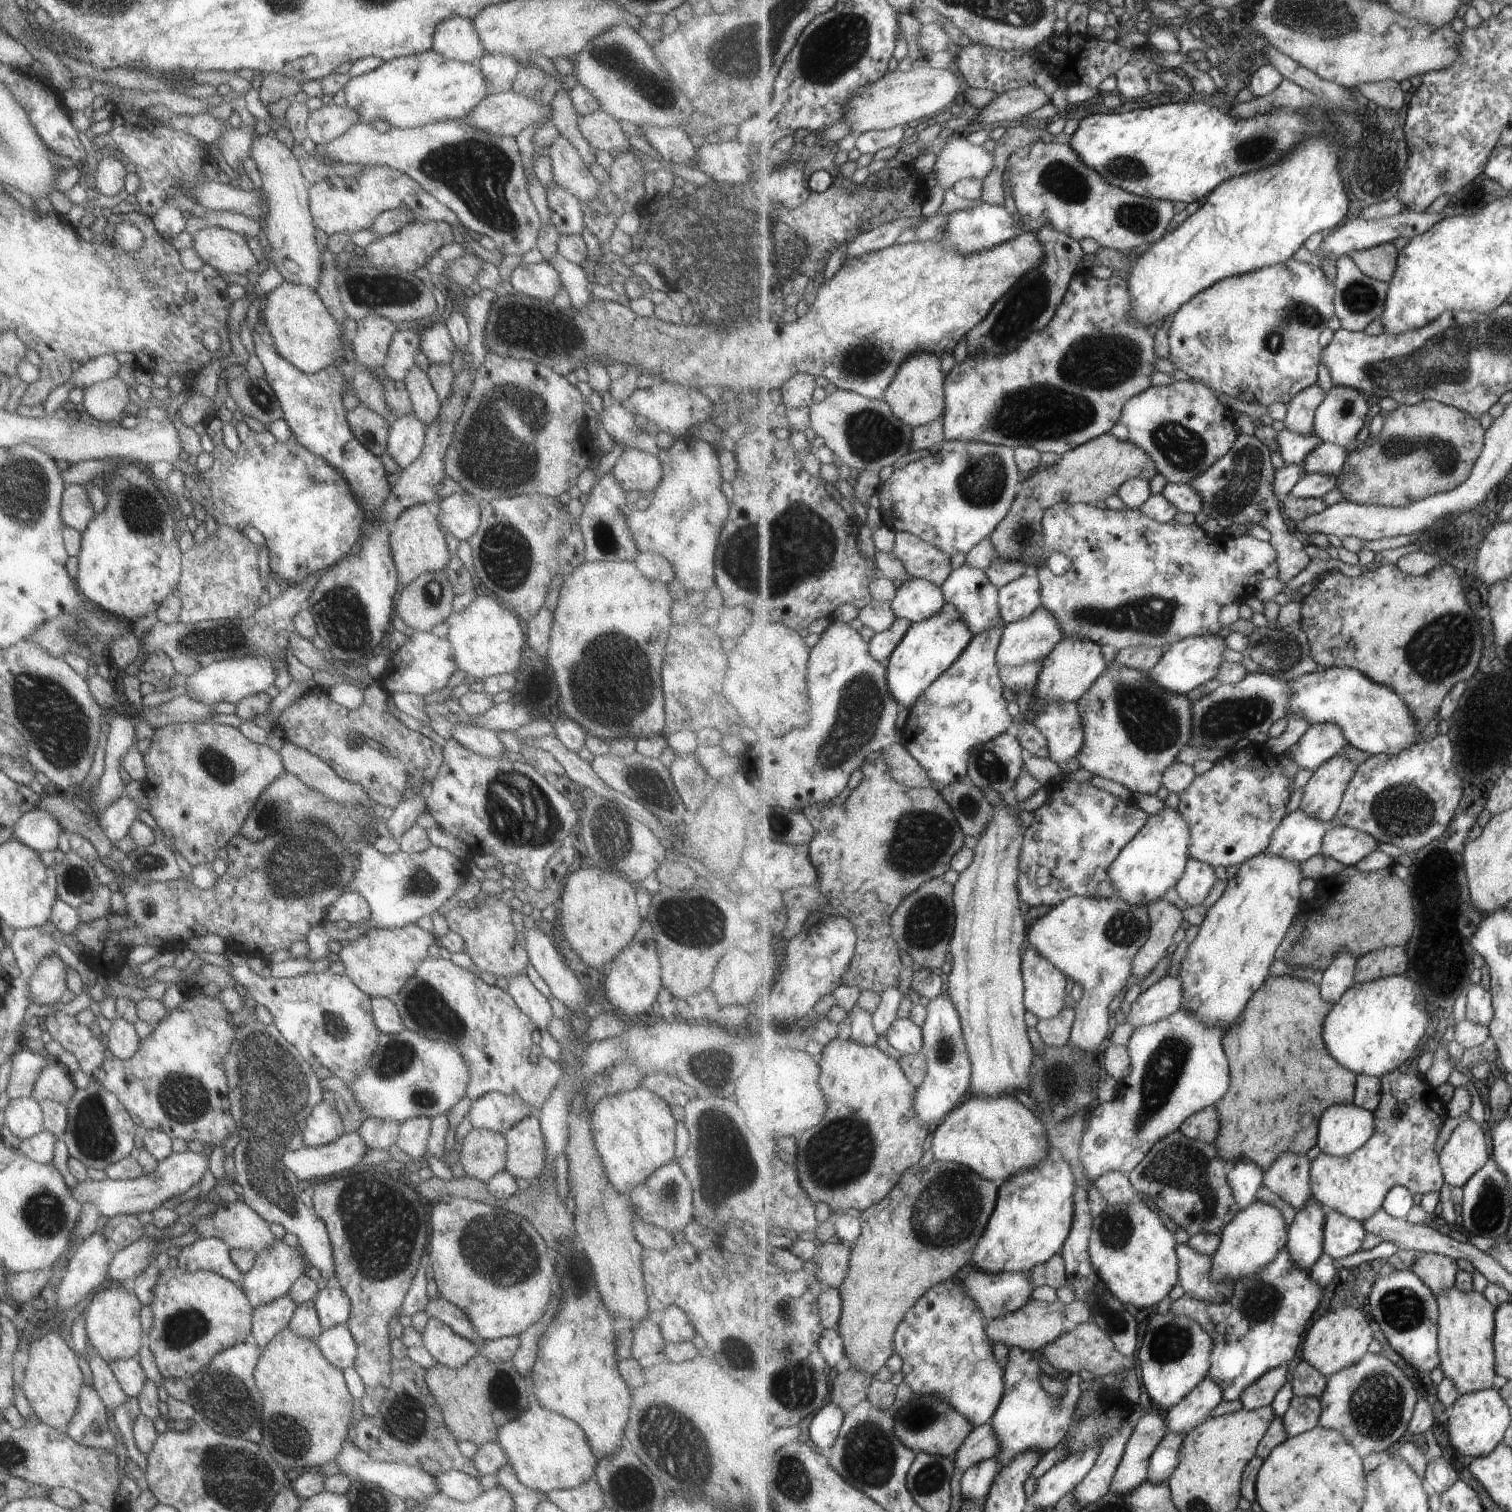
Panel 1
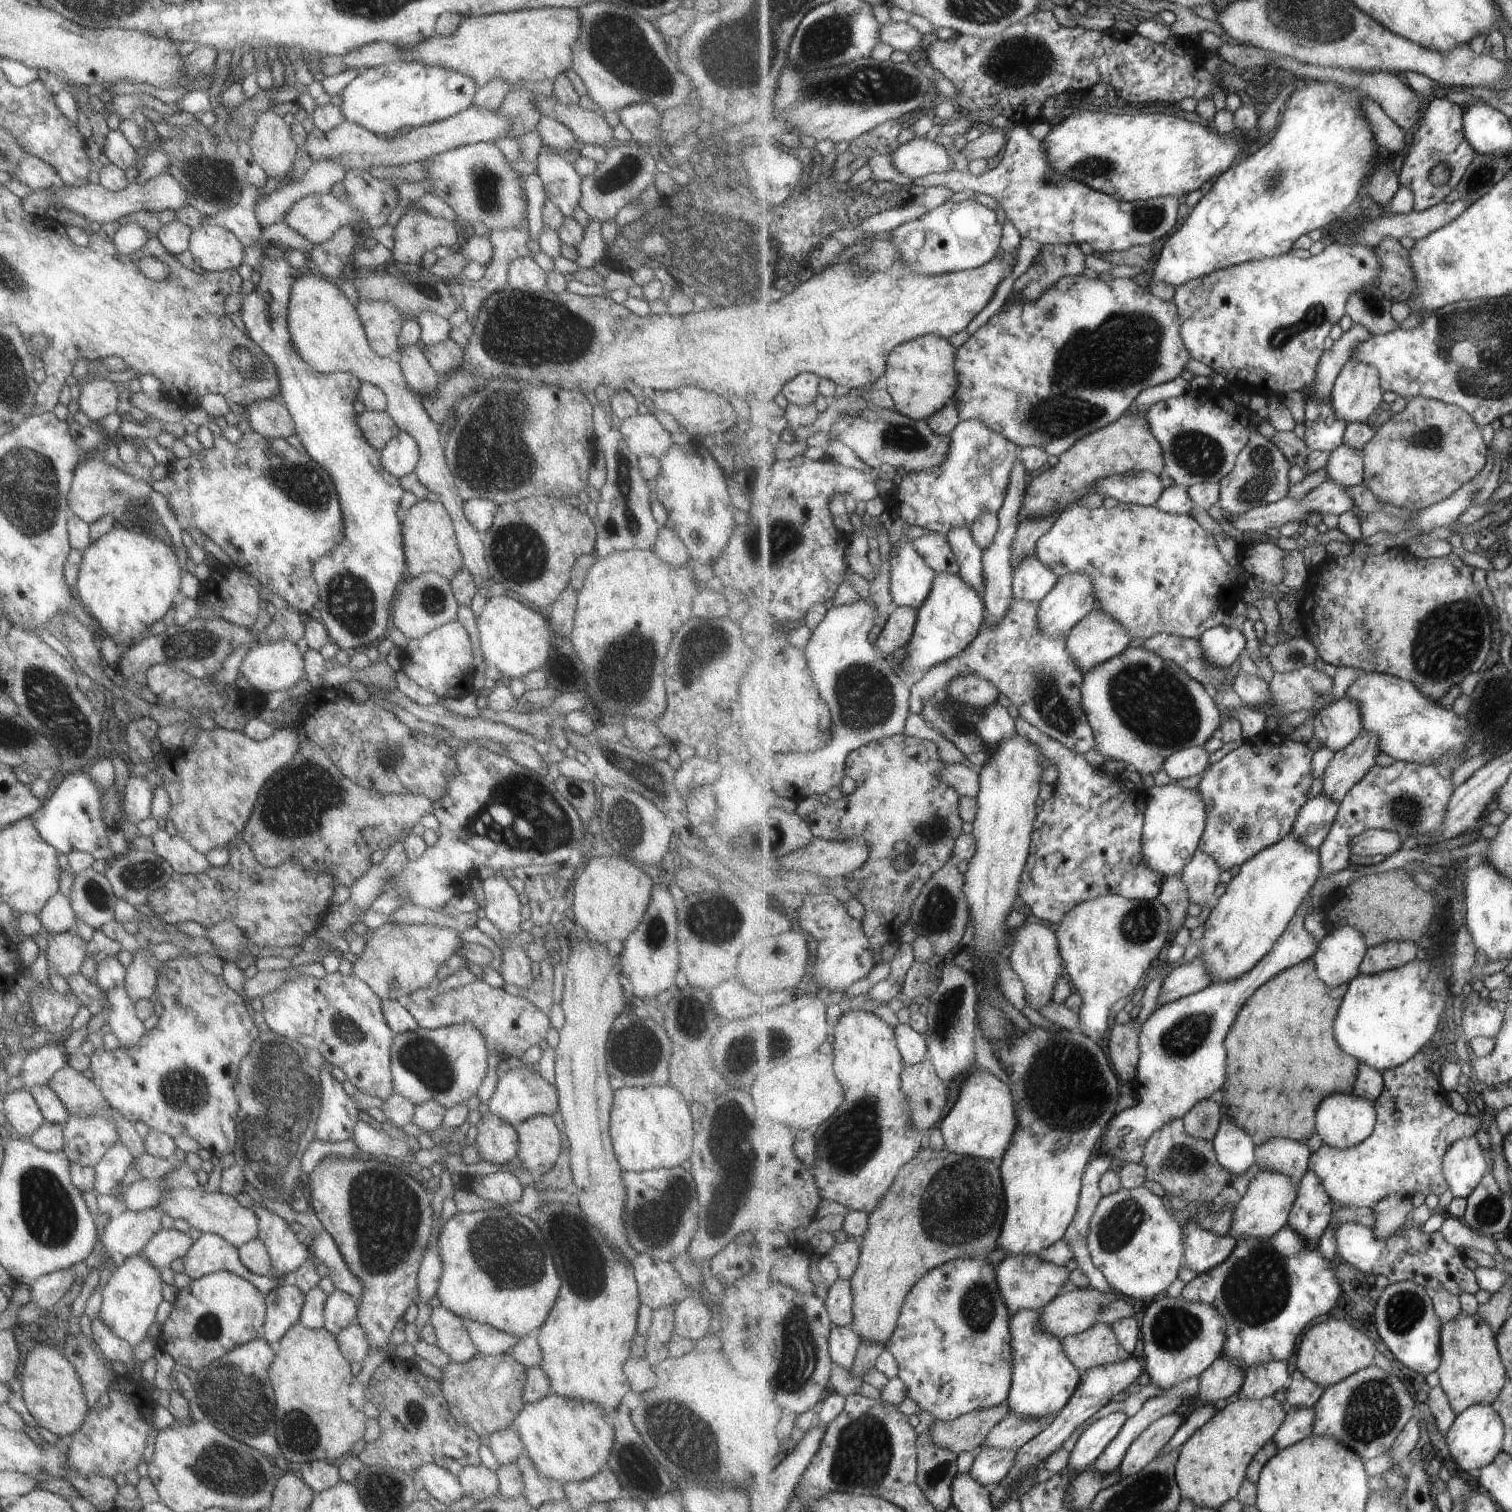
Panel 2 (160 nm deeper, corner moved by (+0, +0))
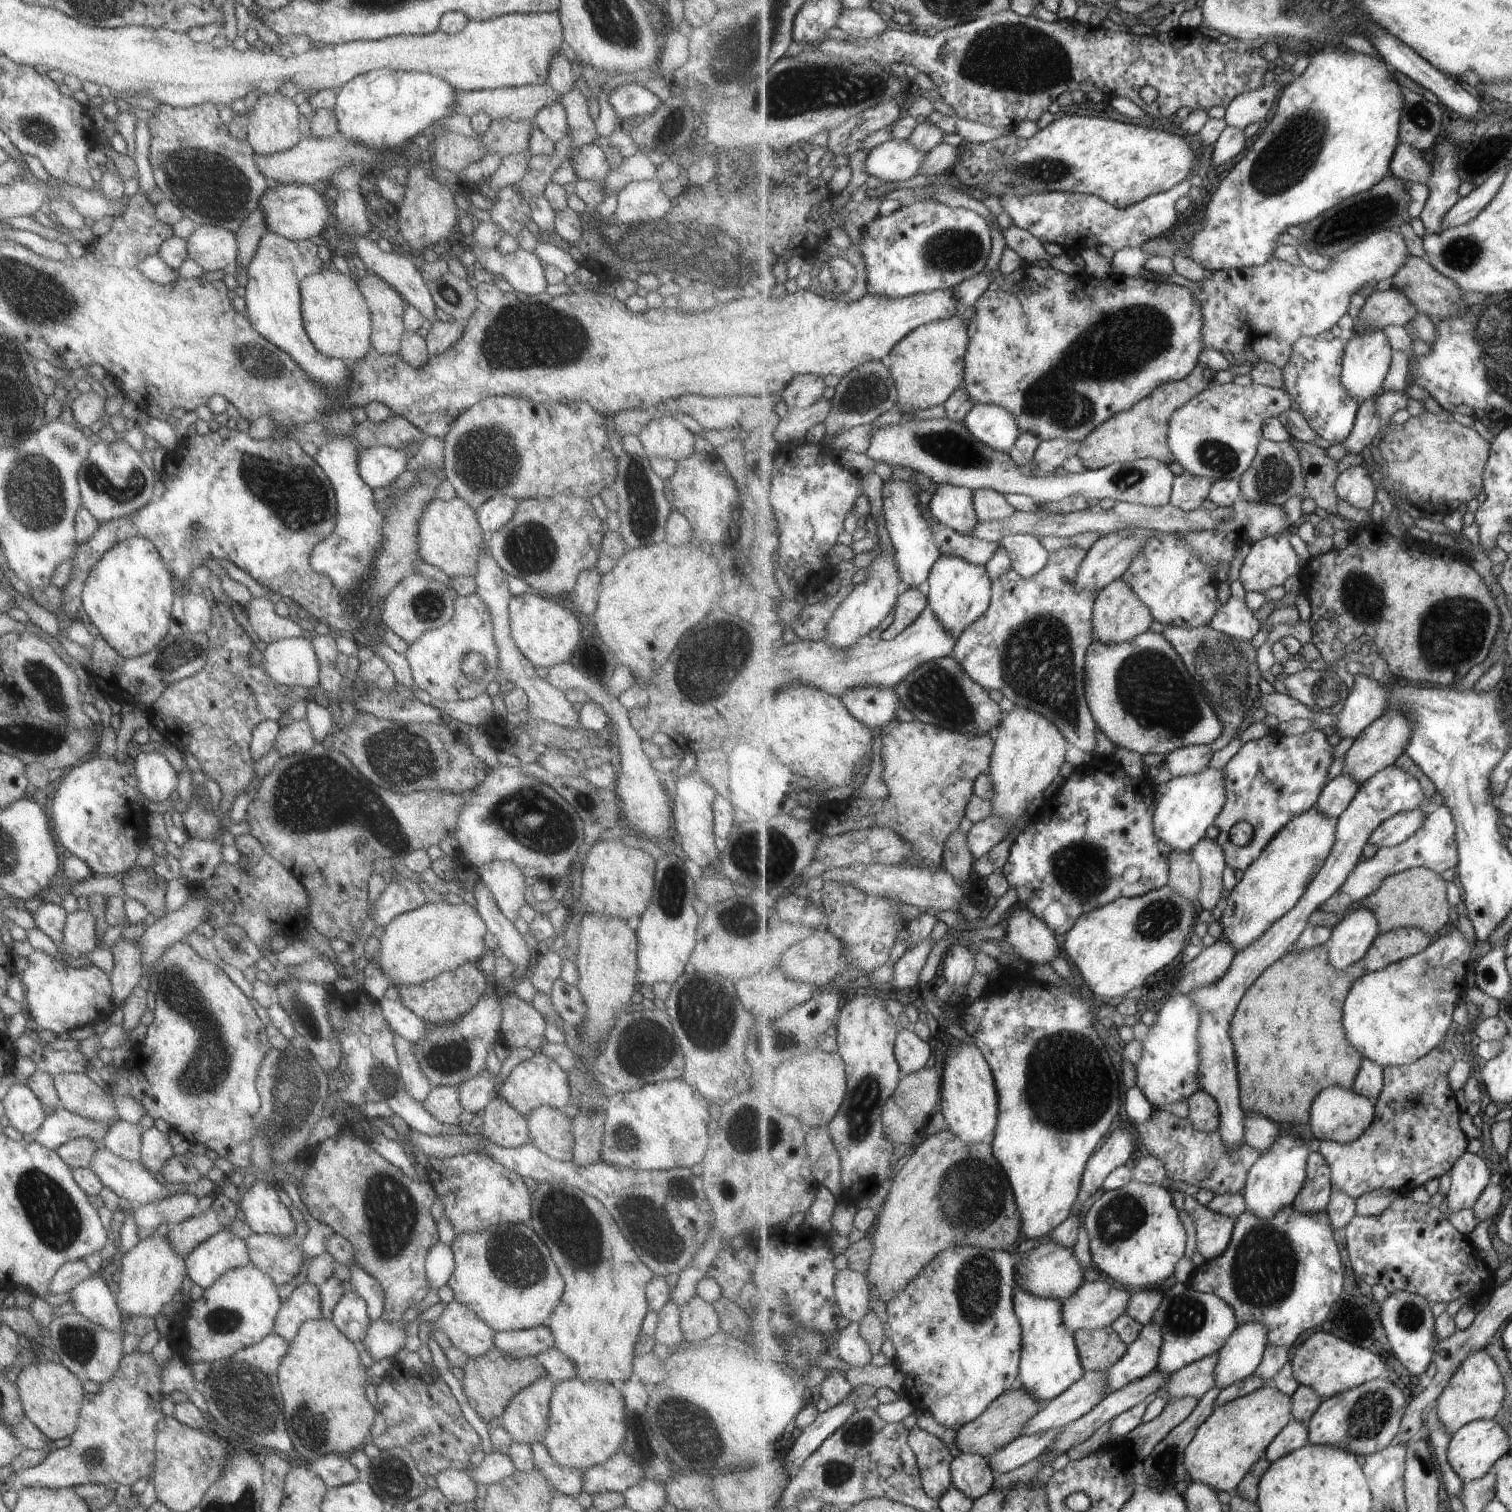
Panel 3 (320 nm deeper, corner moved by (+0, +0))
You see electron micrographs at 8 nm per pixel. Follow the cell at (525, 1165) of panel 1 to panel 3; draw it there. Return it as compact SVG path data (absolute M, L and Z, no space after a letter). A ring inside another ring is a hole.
M540 1106L528 1112L528 1142L545 1156L558 1161L572 1158L572 1120L560 1108Z

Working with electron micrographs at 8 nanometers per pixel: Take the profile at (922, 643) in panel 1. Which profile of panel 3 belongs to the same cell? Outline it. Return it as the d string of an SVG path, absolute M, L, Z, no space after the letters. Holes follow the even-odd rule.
M943 555L935 562L925 587L928 606L936 612L952 637L958 640L976 620L986 614L992 602L992 581L985 565L969 562L965 557Z

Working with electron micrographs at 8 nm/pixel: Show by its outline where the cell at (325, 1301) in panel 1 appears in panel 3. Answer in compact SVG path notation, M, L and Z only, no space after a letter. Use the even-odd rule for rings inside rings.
M353 1289L341 1295L328 1319L357 1345L362 1341L366 1326L371 1322L367 1316L365 1301Z

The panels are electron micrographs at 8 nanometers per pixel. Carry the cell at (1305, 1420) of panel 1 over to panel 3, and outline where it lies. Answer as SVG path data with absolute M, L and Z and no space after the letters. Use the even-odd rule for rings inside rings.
M1293 1418L1292 1423L1277 1435L1277 1438L1268 1446L1266 1458L1273 1464L1276 1460L1289 1455L1310 1444L1309 1426L1307 1422L1300 1422Z

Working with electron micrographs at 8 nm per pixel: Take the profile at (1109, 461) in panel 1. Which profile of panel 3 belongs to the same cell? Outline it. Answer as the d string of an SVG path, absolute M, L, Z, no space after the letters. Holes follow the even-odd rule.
M1200 364L1187 378L1160 386L1151 395L1135 404L1133 408L1121 411L1100 424L1085 440L1082 440L1077 456L1090 470L1103 469L1113 463L1151 457L1169 464L1176 462L1175 453L1168 443L1170 420L1173 413L1195 398L1205 387L1208 387L1215 376L1217 374L1209 366L1205 367Z

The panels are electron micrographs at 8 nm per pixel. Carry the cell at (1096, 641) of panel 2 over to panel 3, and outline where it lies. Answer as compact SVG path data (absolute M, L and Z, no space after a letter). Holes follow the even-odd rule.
M1117 579L1096 596L1094 604L1096 641L1117 644L1133 640L1136 636L1147 632L1155 621L1149 605L1145 604L1145 601L1137 596L1133 587L1123 579Z

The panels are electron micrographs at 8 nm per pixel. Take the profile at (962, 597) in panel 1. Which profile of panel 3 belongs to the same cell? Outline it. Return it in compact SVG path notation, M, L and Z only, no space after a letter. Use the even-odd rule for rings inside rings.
M939 483L932 494L930 512L949 528L971 535L980 518L974 505L974 490L951 483Z

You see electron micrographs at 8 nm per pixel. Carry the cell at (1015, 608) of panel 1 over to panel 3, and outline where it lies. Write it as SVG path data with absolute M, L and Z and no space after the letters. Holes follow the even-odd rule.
M1017 533L1000 538L1003 547L1012 560L1012 568L1025 578L1034 577L1047 567L1050 551L1031 533Z

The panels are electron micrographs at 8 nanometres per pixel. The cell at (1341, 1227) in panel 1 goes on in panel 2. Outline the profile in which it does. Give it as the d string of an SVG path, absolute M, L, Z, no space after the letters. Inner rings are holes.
M1358 1223L1343 1224L1337 1230L1335 1240L1335 1252L1343 1260L1367 1274L1385 1276L1389 1285L1411 1280L1425 1286L1433 1298L1439 1290L1447 1290L1457 1295L1463 1292L1478 1294L1481 1290L1474 1270L1465 1264L1466 1258L1461 1256L1459 1247L1453 1246L1440 1230L1427 1234L1419 1226L1413 1225L1410 1230L1403 1230L1399 1236L1394 1235L1389 1240L1381 1240L1369 1226Z

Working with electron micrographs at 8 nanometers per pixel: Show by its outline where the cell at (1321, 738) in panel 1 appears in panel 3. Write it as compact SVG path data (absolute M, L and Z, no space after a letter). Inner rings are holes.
M1356 675L1345 706L1335 720L1333 730L1340 738L1358 738L1374 720L1385 713L1391 688L1368 675Z

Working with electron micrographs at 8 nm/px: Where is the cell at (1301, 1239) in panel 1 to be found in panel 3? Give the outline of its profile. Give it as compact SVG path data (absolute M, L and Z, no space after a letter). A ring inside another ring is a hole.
M1317 1151L1309 1154L1307 1170L1308 1180L1293 1206L1309 1214L1327 1212L1333 1194L1332 1169Z

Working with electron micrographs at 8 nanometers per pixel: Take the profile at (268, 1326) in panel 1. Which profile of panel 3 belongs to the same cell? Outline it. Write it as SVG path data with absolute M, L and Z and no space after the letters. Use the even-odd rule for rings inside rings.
M299 1281L290 1296L281 1300L271 1333L289 1344L301 1324L311 1319L317 1319L317 1316L321 1316L317 1287Z

